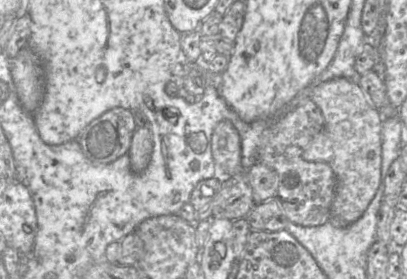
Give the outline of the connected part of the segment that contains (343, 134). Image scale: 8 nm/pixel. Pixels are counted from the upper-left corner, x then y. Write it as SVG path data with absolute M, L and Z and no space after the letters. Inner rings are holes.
M345 77L311 85L311 99L323 114L324 127L306 147L303 158L325 162L332 168L336 188L329 222L344 228L363 215L379 187L382 117L359 83Z

